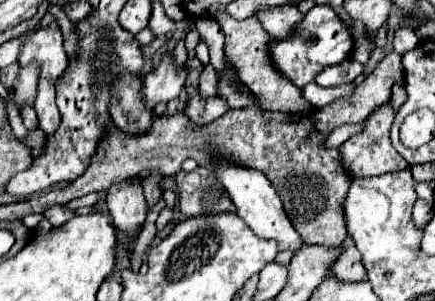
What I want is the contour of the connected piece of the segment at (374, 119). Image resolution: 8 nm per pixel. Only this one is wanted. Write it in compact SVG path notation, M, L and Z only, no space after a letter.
M385 102L383 106L379 106L375 112L371 112L367 116L363 132L351 136L347 142L343 142L339 146L341 164L347 170L347 174L365 178L367 176L367 170L375 170L375 174L385 174L385 172L399 172L399 170L409 170L411 168L405 162L405 158L399 156L399 152L395 150L395 146L391 146L389 132L391 132L393 118L395 118L395 108L391 106L391 102Z

